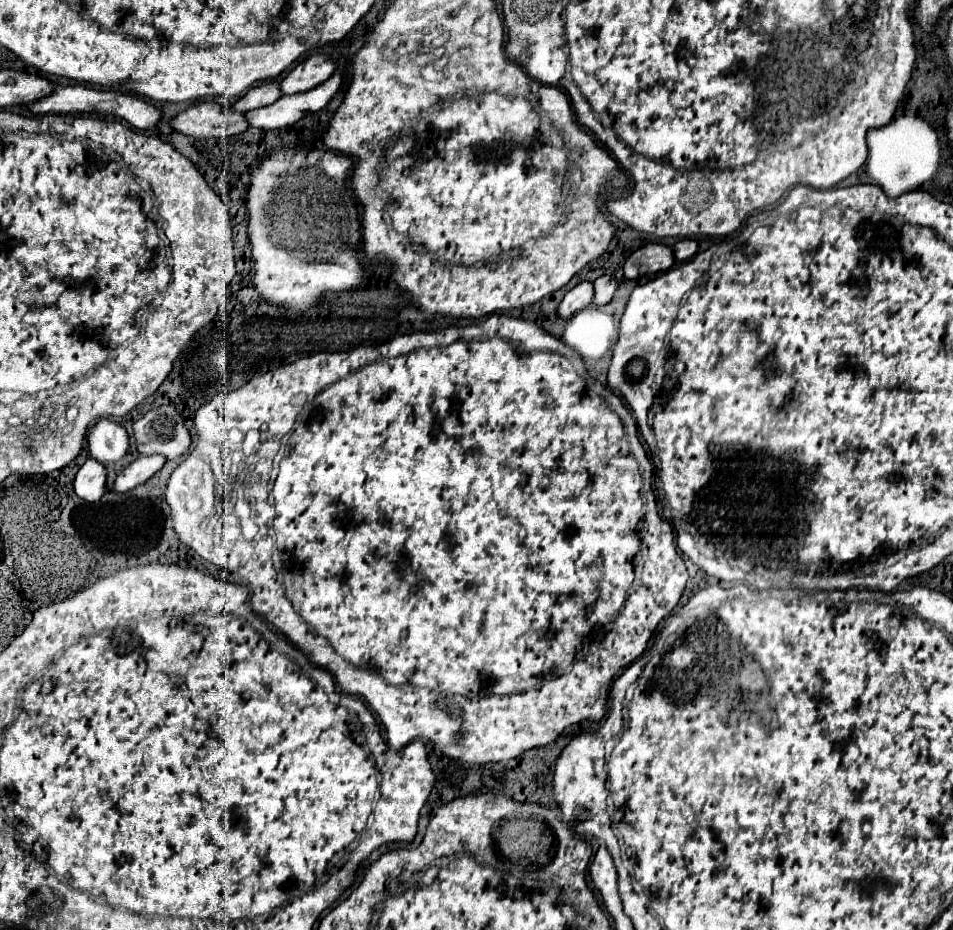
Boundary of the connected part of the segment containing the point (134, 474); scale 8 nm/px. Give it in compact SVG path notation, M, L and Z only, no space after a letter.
M155 454L155 456L147 456L147 458L137 458L133 464L129 464L115 480L113 490L123 494L129 492L141 484L145 484L155 472L159 472L165 464L165 458Z

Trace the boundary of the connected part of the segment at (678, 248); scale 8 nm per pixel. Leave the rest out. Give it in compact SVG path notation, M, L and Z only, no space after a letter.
M679 240L679 242L673 246L673 256L675 256L677 262L689 260L695 252L697 252L697 242L695 242L695 240Z

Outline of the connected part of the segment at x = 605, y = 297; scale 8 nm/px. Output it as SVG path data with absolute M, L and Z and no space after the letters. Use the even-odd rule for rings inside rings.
M605 274L605 276L599 276L599 278L593 282L593 288L595 288L593 304L605 306L605 304L613 298L613 294L615 294L615 290L617 290L617 280Z

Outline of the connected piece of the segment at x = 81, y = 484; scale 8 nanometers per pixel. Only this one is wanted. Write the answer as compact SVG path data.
M89 458L75 474L73 490L85 502L99 502L99 498L105 492L105 478L107 478L105 466Z

